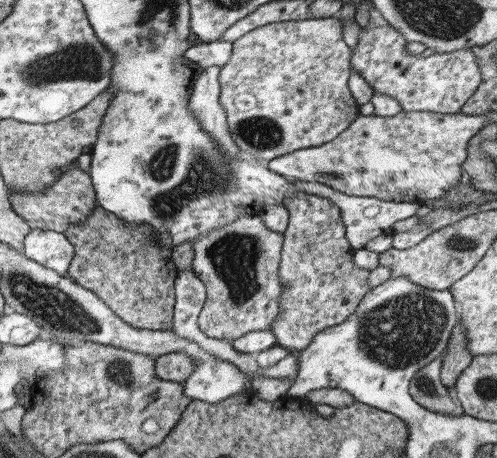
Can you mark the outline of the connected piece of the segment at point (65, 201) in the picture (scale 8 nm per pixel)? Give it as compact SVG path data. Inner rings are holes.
M77 160L66 164L48 185L39 188L34 195L5 189L11 210L31 229L39 228L63 233L70 224L85 221L97 205L89 173L80 169Z

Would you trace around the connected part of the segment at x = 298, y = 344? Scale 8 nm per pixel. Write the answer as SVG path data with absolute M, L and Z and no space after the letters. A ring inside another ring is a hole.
M296 190L290 192L282 202L287 209L288 223L283 233L278 277L282 291L278 298L278 313L270 330L276 344L293 354L303 350L311 339L324 328L343 322L358 305L362 296L370 289L367 285L368 270L357 268L352 261L352 248L344 237L344 226L340 210L328 198L321 198Z

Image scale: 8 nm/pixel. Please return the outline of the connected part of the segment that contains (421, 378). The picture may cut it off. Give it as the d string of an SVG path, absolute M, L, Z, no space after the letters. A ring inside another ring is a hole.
M444 352L413 374L409 381L409 394L425 410L455 417L455 414L463 414L463 409L461 405L455 406L452 403L448 391L441 384L440 368L443 355Z

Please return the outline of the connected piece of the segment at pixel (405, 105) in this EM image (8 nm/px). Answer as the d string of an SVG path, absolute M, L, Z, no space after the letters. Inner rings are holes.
M389 24L373 28L362 27L356 45L351 50L351 71L365 79L374 92L396 100L401 111L427 111L441 114L460 112L464 102L481 82L481 72L474 54L469 49L461 49L446 53L432 53L429 56L421 56L421 53L412 55L406 51L406 43L404 36Z

